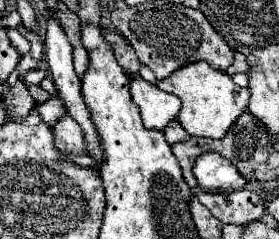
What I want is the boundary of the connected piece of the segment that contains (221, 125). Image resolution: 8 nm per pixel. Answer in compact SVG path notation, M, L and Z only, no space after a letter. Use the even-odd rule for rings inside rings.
M197 61L197 63L191 63L187 67L173 71L169 77L159 81L157 87L167 93L173 93L181 99L181 111L179 111L177 119L179 119L181 127L185 127L185 131L195 137L223 139L227 129L247 109L247 103L249 103L247 89L235 85L225 71L213 69L205 61Z

